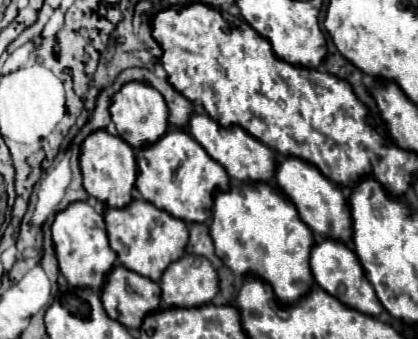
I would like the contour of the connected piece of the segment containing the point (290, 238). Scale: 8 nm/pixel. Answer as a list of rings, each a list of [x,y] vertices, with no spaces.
[[[241,182],[229,190],[215,192],[209,234],[215,254],[237,276],[257,274],[265,278],[283,306],[297,302],[313,286],[309,274],[309,246],[313,246],[311,228],[299,218],[293,202],[267,182]]]

